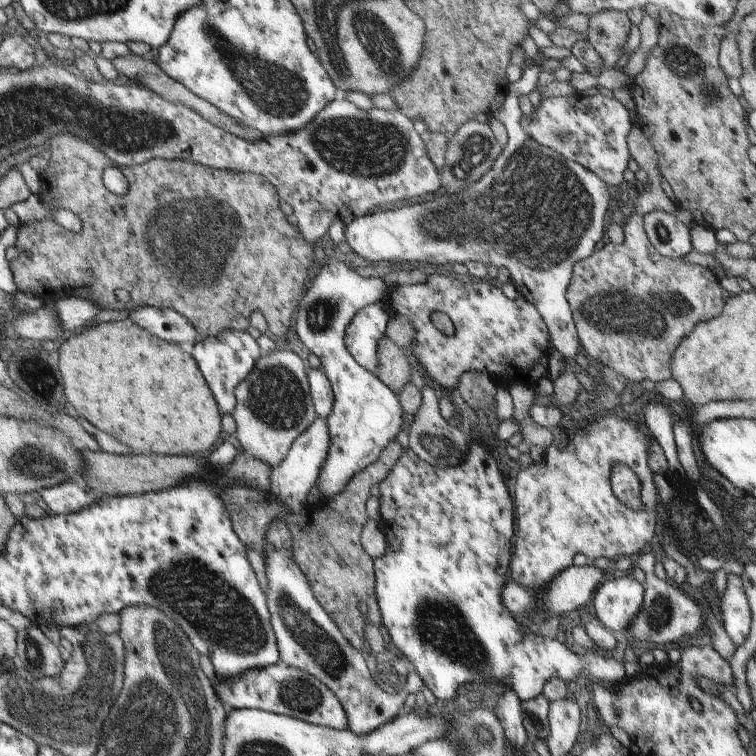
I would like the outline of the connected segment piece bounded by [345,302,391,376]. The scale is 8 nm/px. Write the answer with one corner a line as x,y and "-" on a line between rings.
381,302
371,304
358,312
352,325
345,332
345,345
354,360
357,360
358,364
377,376
376,344
378,344
378,330
386,330
386,324
389,324
388,318
390,317

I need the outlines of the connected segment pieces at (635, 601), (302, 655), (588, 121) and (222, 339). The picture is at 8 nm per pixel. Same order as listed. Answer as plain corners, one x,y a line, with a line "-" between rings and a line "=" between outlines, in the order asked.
634,577
606,580
593,594
598,622
613,632
625,632
642,608
644,591
=
274,520
266,532
263,559
268,580
268,590
264,591
270,596
269,612
274,616
273,630
277,634
281,661
312,674
333,689
348,713
348,730
354,734
370,734
403,712
405,695
382,691
370,675
361,651
346,640
316,600
308,579
298,568
296,556
292,556
292,532
282,520
=
582,93
568,97
550,96
542,98
533,113
534,118
526,130
538,144
581,164
610,186
622,184
622,174
630,160
627,136
632,126
628,110
620,101
602,94
588,97
=
226,330
226,332
220,332
218,336
214,336
214,338
206,337
195,342
192,356
194,356
194,360
198,360
198,364
202,364
202,372
206,372
205,379
210,380
210,388
214,388
213,395
218,396
218,408
224,414
230,415
235,409
236,385
252,372
256,362
264,354
262,354
258,336
254,336
254,332

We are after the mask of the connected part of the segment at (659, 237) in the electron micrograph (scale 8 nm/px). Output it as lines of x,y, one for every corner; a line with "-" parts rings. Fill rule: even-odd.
654,210
644,216
645,230
654,248
666,258
683,258
692,249
690,228
670,212

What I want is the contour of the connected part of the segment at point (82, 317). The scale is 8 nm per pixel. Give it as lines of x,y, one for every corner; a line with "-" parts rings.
70,296
58,299
55,311
59,322
66,330
74,330
88,321
96,318
104,307
96,304
92,298

